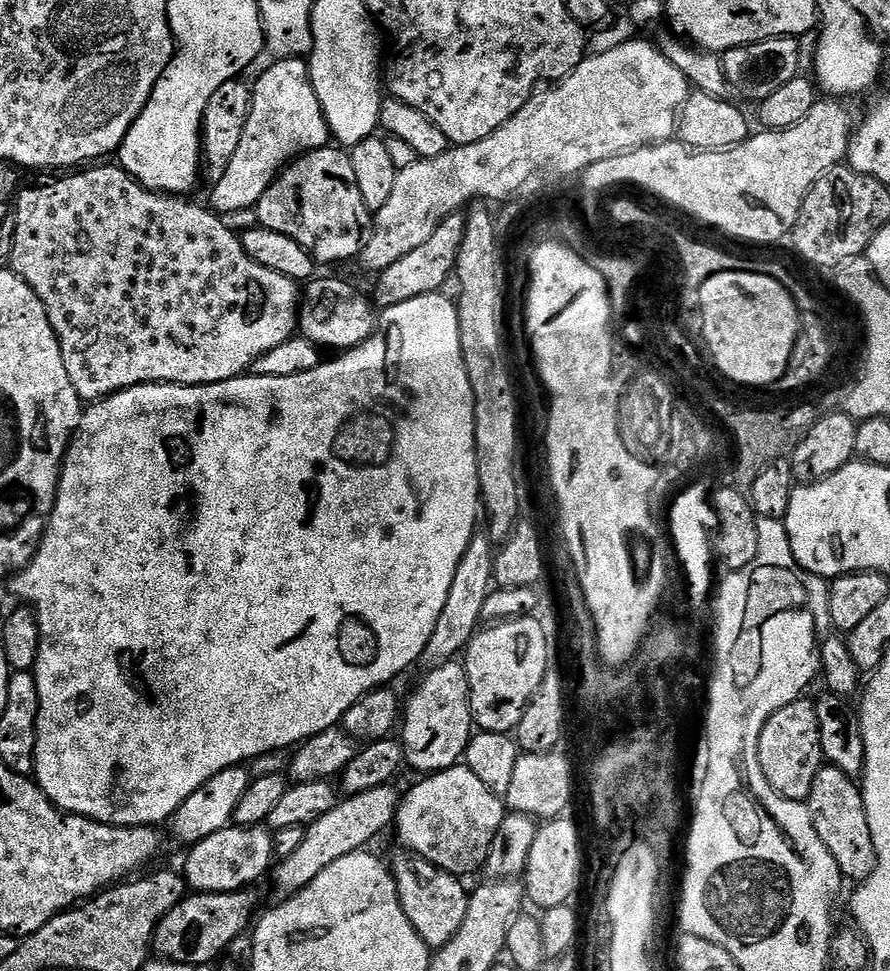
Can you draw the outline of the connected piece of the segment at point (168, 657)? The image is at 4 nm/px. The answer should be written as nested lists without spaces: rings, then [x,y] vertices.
[[[440,295],[410,298],[410,302],[402,302],[398,306],[383,309],[378,316],[378,327],[371,338],[362,342],[357,348],[350,348],[339,353],[337,360],[325,359],[314,370],[306,370],[306,374],[294,374],[294,378],[262,378],[245,374],[236,376],[226,382],[217,384],[139,384],[121,392],[107,396],[105,400],[97,400],[92,408],[80,417],[80,428],[72,443],[68,445],[68,453],[64,455],[64,467],[60,470],[60,485],[56,491],[56,501],[52,517],[48,520],[48,528],[40,541],[40,549],[36,556],[24,567],[23,572],[11,577],[12,592],[17,601],[31,607],[36,614],[40,627],[40,645],[38,646],[38,662],[34,675],[38,682],[38,726],[36,727],[36,770],[34,779],[45,792],[48,799],[62,812],[71,812],[74,816],[85,816],[103,824],[117,824],[136,828],[140,824],[160,826],[171,821],[172,815],[180,809],[182,802],[190,798],[214,774],[227,768],[247,765],[267,752],[283,752],[295,749],[304,741],[322,734],[322,730],[337,727],[343,721],[346,710],[354,706],[367,693],[375,688],[391,685],[395,676],[400,676],[412,663],[423,657],[426,646],[430,642],[430,634],[434,634],[434,625],[442,615],[442,606],[446,606],[446,597],[450,595],[450,586],[454,582],[454,574],[458,570],[458,562],[462,562],[462,554],[466,554],[466,546],[470,546],[472,537],[477,535],[476,519],[482,516],[480,483],[478,482],[478,462],[476,461],[476,443],[474,442],[474,402],[470,378],[466,374],[466,366],[462,358],[460,331],[458,330],[458,314],[456,305]]]

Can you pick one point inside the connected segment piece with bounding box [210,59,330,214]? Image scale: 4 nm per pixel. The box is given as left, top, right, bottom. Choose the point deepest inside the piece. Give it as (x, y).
(286, 120)

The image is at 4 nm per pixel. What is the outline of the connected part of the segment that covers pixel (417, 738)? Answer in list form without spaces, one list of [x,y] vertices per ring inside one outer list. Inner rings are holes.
[[[463,663],[443,664],[437,668],[429,668],[423,674],[424,681],[413,690],[412,697],[406,700],[406,707],[402,712],[402,743],[407,767],[412,767],[419,774],[431,774],[457,767],[463,761],[464,751],[468,749],[468,743],[474,735],[474,721],[470,706],[470,686]]]

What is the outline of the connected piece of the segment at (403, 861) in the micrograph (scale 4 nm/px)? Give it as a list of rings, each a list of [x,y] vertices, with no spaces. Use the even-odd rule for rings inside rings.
[[[400,850],[400,853],[390,860],[390,871],[396,879],[396,893],[402,910],[424,945],[429,950],[439,950],[446,946],[458,934],[462,922],[466,919],[470,892],[467,887],[464,889],[465,881],[407,850]]]

